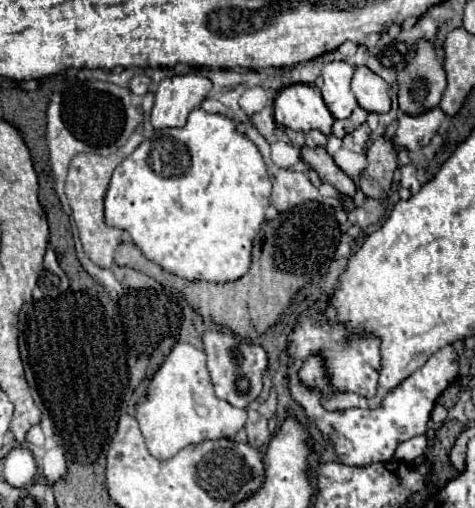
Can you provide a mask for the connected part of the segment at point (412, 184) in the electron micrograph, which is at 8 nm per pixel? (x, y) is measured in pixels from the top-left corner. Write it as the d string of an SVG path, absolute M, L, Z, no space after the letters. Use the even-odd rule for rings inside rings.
M413 165L401 167L401 187L407 187L411 193L417 193L421 189L421 185L415 177L415 167Z

